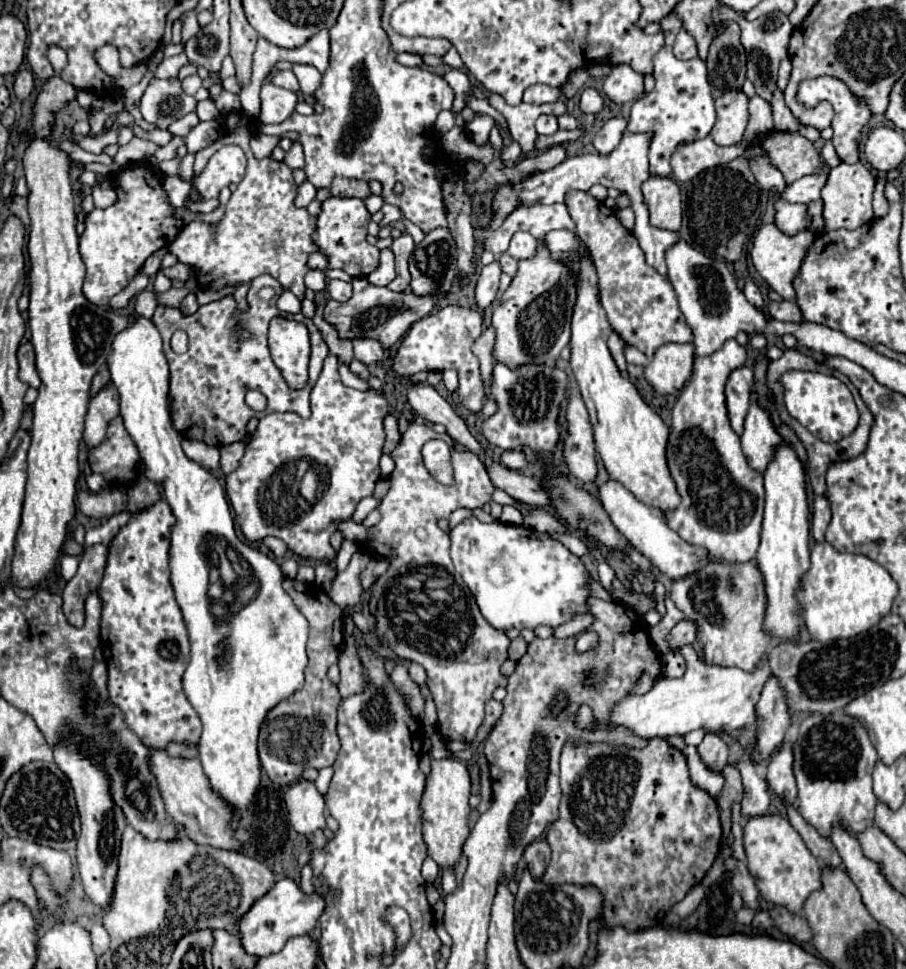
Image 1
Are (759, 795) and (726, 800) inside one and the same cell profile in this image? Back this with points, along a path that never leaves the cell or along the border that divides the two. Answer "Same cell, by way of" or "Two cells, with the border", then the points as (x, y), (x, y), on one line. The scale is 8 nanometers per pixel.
Two cells, with the border (735, 763), (736, 767), (739, 769), (739, 772), (741, 773), (742, 783), (744, 786), (744, 794), (741, 803)

